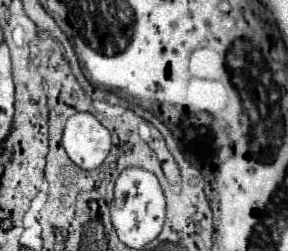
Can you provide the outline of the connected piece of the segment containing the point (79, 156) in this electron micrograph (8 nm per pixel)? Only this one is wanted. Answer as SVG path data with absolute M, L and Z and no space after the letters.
M75 113L69 119L69 159L81 169L99 167L111 149L111 133L91 113Z

